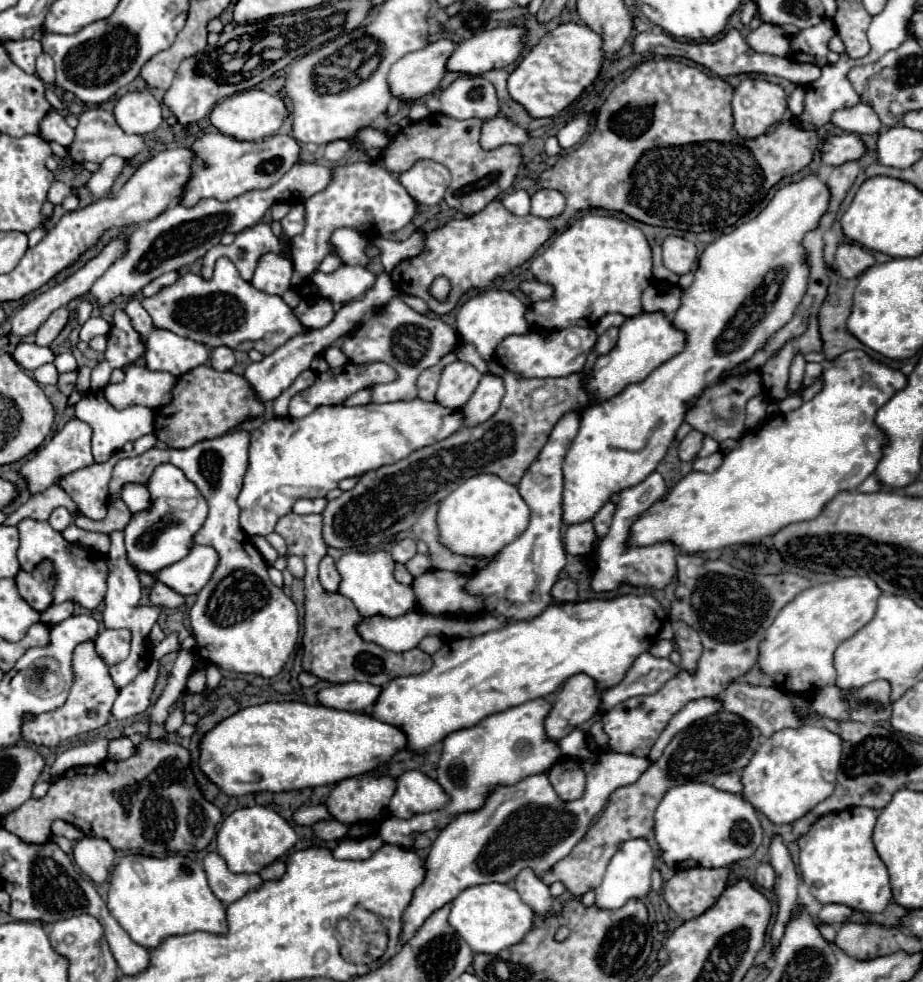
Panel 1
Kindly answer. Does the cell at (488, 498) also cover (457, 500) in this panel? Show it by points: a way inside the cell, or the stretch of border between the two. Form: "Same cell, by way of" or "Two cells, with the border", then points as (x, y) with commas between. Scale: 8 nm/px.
Same cell, by way of (474, 507)

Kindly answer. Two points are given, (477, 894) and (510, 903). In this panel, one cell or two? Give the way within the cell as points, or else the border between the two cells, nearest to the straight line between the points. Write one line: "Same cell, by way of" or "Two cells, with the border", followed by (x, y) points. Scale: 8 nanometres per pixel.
Same cell, by way of (494, 901)

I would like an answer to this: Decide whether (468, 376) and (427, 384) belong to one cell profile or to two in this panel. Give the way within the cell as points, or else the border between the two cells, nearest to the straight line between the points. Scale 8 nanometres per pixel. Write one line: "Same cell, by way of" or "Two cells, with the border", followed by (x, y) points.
Two cells, with the border (435, 400), (435, 396), (439, 387), (439, 382), (444, 367), (457, 360)

